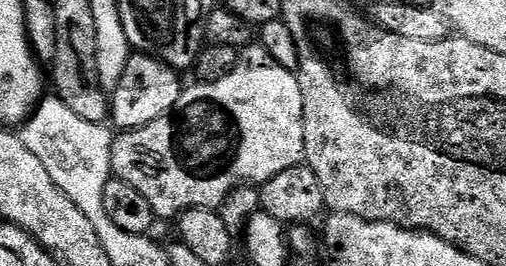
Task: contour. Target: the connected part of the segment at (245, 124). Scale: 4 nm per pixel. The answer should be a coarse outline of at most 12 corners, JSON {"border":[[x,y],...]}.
{"border":[[260,44],[111,143],[155,218],[303,164],[297,76]]}

